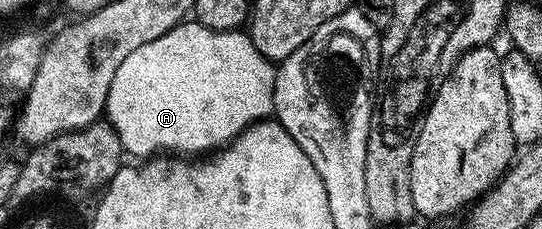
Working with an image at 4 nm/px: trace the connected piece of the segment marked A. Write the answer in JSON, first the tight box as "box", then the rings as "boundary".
{"box":[105,20,276,160],"boundary":[[[184,20],[178,26],[174,26],[165,36],[161,36],[149,44],[141,44],[141,48],[137,48],[137,52],[129,52],[129,56],[125,56],[125,60],[121,60],[121,68],[117,68],[117,76],[113,76],[113,84],[107,93],[105,118],[117,132],[124,151],[128,155],[136,154],[139,157],[136,159],[143,160],[148,156],[158,155],[160,152],[178,152],[183,156],[199,156],[204,152],[211,152],[216,148],[228,145],[232,138],[243,133],[251,123],[266,119],[272,113],[275,105],[273,92],[275,91],[276,69],[276,63],[261,56],[261,52],[257,52],[257,48],[246,33],[239,30],[210,30],[200,22]]]}

